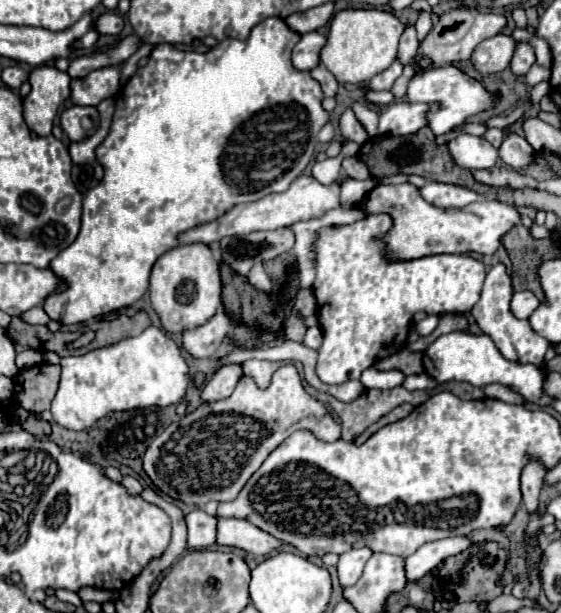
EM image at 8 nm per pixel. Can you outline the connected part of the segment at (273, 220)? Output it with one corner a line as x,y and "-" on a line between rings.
301,175
291,183
291,187
287,191
277,193
277,195
267,195
265,199
259,199
257,203
237,205
229,213
225,213
223,217
219,217
211,223
193,227
187,233
181,233
179,241
181,243
205,243
205,245
209,245
209,243
219,241
219,239
229,237
229,235
247,235
247,233
253,233
253,231
279,229
279,227
289,227
297,221
317,219
317,217
323,217
329,209
335,209
335,207
339,207
339,185
337,183
321,185
313,177

